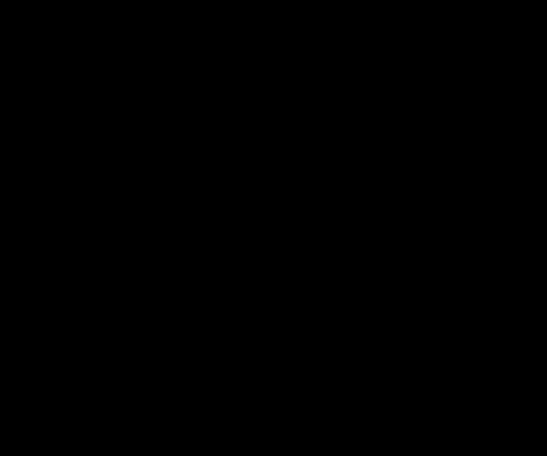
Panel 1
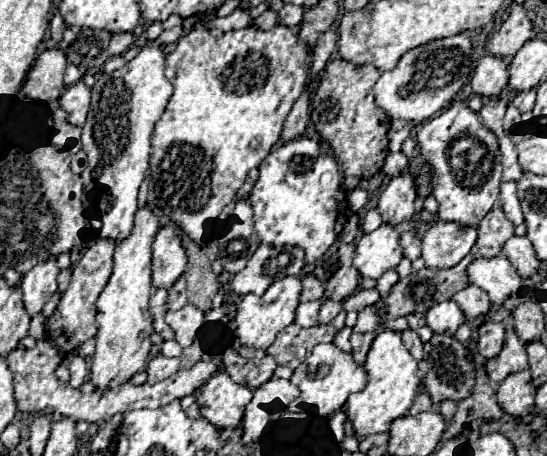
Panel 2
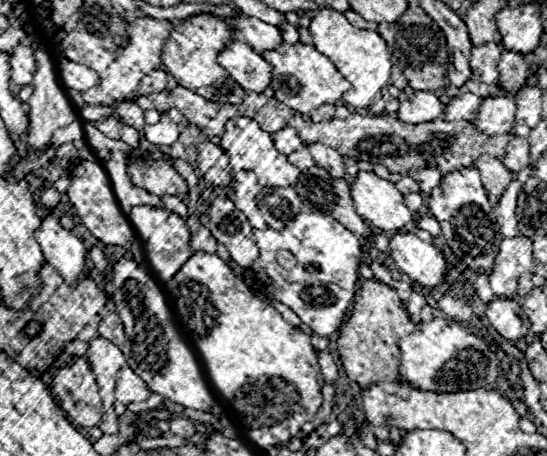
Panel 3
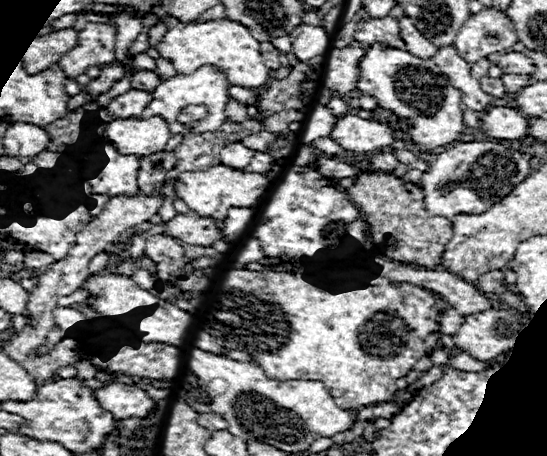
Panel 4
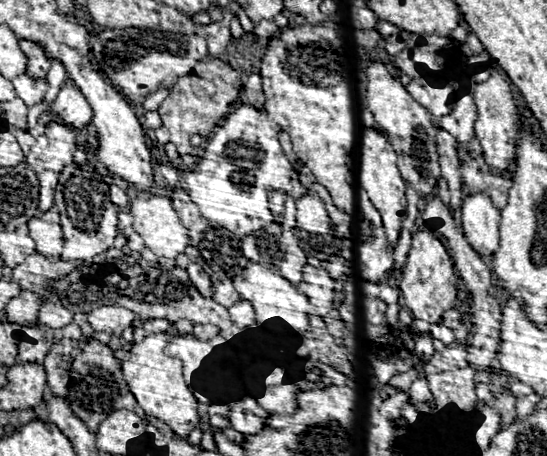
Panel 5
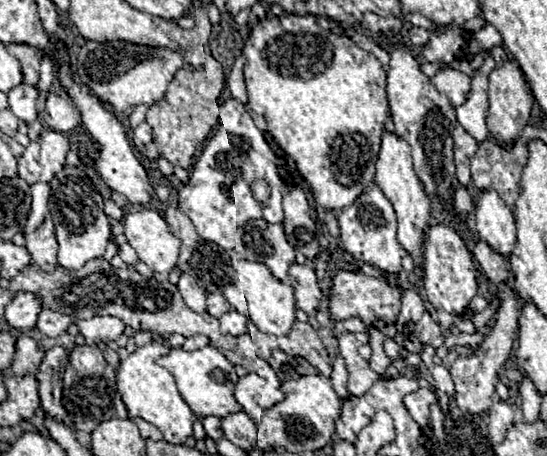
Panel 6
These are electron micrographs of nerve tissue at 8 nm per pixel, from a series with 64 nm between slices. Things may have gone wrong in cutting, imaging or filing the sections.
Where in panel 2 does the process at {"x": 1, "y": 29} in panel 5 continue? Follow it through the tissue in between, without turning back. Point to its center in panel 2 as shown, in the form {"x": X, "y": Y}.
{"x": 531, "y": 64}

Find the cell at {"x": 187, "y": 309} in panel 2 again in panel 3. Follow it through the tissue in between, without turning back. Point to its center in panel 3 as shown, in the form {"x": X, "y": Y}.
{"x": 165, "y": 131}

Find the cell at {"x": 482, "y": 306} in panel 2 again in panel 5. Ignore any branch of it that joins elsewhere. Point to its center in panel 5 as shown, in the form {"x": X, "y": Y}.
{"x": 56, "y": 317}

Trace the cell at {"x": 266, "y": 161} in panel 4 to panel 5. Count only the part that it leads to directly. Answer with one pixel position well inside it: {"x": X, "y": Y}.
{"x": 225, "y": 295}

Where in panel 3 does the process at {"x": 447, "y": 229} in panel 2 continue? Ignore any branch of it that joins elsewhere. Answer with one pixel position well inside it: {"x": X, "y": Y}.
{"x": 428, "y": 177}

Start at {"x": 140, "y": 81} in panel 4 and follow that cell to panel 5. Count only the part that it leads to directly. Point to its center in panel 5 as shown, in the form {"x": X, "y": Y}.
{"x": 219, "y": 413}

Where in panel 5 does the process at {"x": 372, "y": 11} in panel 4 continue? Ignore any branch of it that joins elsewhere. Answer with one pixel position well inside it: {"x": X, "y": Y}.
{"x": 14, "y": 249}

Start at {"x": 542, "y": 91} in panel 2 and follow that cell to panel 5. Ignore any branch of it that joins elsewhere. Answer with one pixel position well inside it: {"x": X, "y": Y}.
{"x": 16, "y": 112}

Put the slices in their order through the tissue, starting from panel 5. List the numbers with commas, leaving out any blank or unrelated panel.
5, 6, 3, 4, 2

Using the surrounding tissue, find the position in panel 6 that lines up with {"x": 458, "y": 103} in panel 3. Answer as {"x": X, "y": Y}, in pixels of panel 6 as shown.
{"x": 64, "y": 325}

